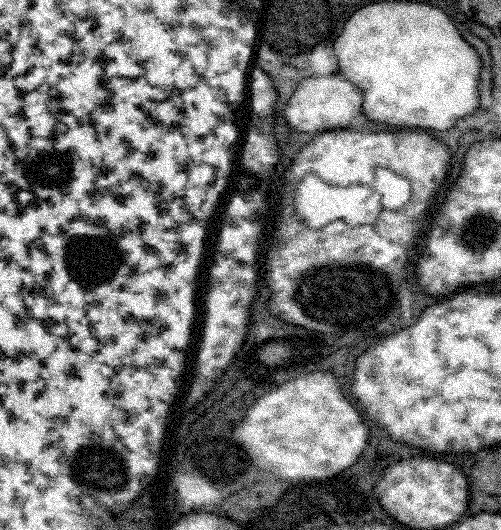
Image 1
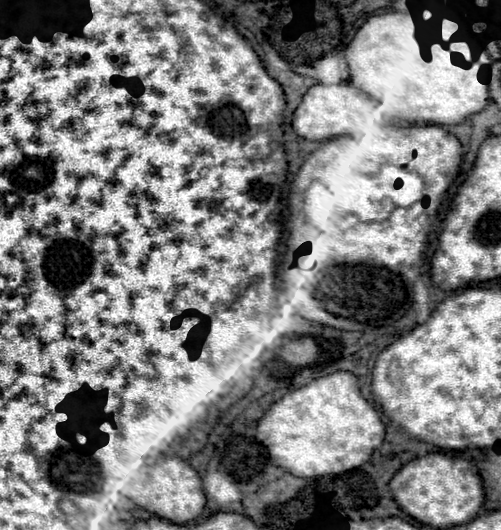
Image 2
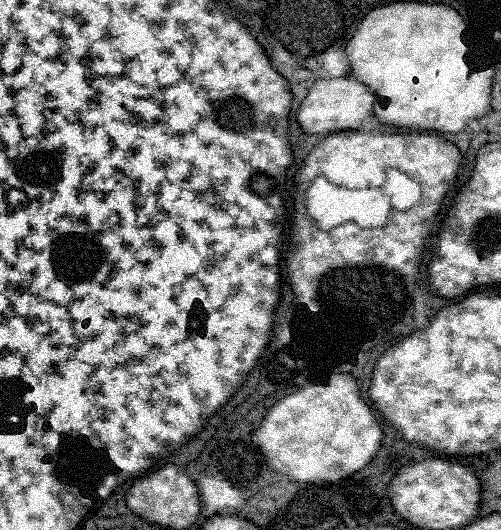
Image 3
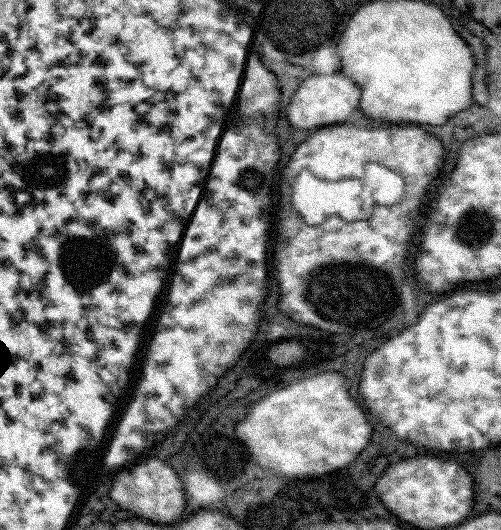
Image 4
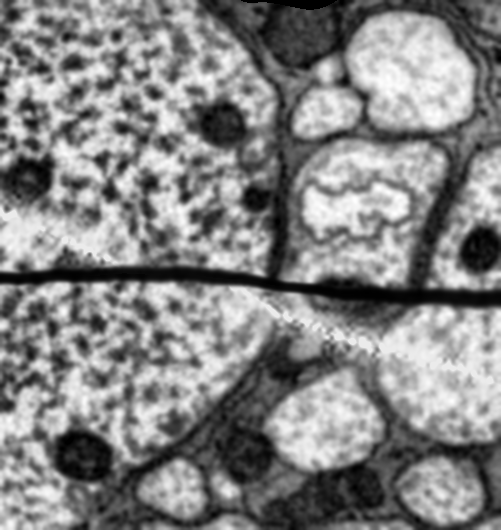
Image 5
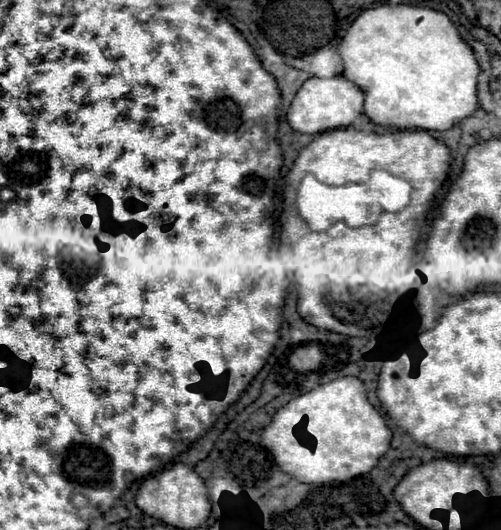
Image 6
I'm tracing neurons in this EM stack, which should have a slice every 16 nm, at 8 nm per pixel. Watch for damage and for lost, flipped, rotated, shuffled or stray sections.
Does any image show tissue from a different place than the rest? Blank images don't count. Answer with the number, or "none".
none

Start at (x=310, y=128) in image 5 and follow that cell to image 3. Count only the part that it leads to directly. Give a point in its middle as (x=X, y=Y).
(x=333, y=104)

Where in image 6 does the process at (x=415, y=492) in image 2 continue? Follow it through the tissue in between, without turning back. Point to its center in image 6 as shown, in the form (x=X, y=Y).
(x=446, y=496)

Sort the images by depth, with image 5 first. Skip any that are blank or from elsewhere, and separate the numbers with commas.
5, 2, 6, 4, 1, 3

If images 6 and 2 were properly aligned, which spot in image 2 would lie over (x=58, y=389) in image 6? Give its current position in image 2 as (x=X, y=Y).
(x=45, y=395)

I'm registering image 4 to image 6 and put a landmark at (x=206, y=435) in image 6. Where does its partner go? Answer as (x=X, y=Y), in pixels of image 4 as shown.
(x=179, y=428)

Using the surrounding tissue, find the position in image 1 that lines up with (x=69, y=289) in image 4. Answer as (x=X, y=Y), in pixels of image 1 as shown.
(x=73, y=286)

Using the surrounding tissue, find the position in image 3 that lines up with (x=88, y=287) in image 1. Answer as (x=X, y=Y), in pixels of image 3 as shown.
(x=70, y=284)

